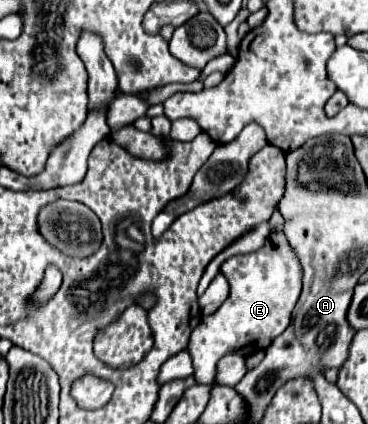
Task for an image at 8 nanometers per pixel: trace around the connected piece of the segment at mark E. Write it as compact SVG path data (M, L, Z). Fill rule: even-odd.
M283 232L270 235L262 250L224 262L222 274L230 284L230 296L212 316L204 316L190 336L188 352L198 384L214 384L216 364L224 354L236 352L240 356L252 356L268 348L270 342L288 328L302 290L302 268Z

